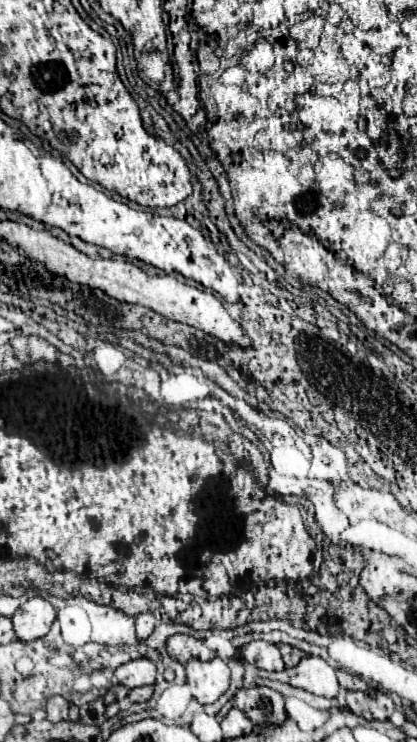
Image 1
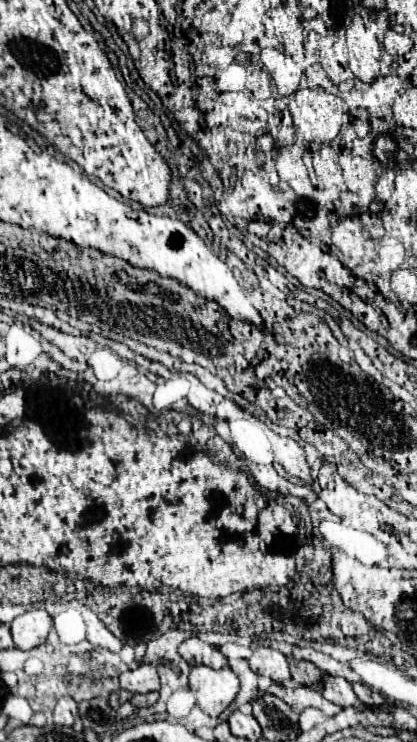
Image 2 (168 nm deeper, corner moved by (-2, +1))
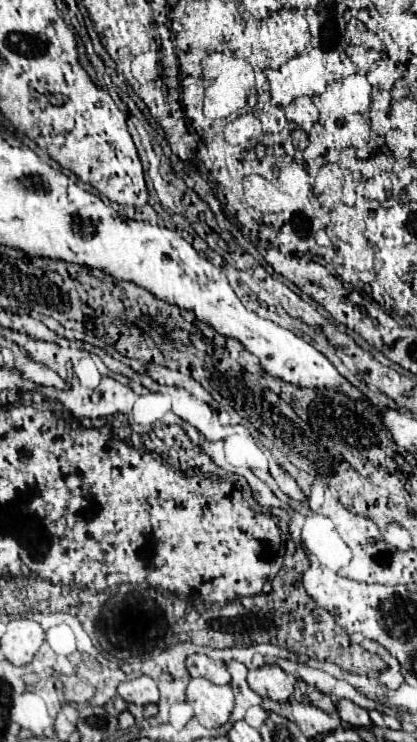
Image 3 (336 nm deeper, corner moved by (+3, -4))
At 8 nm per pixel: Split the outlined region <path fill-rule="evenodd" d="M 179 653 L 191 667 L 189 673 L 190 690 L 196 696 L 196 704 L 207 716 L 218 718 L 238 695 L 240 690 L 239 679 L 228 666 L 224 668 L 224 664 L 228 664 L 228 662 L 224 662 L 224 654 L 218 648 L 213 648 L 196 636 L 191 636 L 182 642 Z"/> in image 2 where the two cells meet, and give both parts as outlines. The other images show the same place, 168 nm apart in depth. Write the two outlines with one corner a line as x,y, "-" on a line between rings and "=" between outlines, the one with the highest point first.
191,636
182,642
179,653
190,667
203,665
220,670
224,668
224,664
228,664
224,662
224,654
218,648
213,648
196,636
=
203,665
193,666
189,678
196,704
211,718
218,718
234,702
240,690
239,679
228,666
220,670

